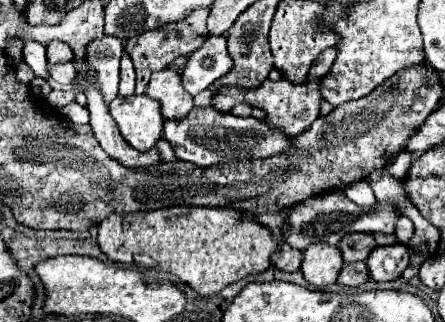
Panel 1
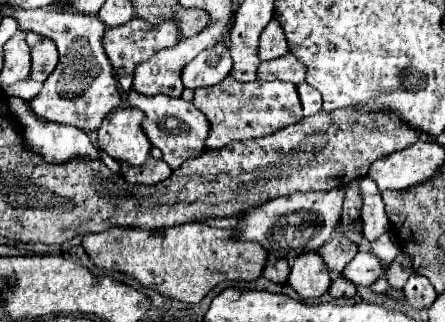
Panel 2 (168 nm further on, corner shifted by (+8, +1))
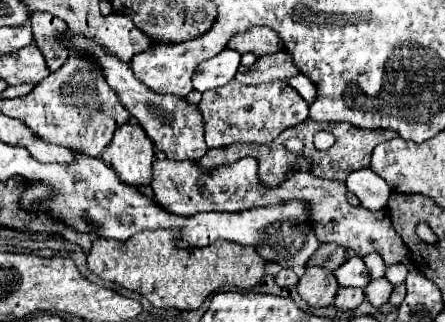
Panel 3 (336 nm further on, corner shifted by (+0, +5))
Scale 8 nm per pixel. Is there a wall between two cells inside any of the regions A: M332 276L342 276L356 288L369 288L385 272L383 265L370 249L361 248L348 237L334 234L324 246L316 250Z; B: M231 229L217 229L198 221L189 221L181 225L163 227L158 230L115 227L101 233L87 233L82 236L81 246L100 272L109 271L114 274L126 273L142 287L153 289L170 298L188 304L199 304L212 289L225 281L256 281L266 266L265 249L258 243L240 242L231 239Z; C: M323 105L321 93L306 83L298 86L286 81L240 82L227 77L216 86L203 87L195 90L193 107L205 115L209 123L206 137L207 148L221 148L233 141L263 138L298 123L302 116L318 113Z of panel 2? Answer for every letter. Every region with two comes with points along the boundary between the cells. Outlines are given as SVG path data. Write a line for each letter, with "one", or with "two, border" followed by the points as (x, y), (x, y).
A: two, border (360, 247), (357, 253), (339, 272), (340, 275)
B: one
C: two, border (296, 86), (299, 101), (303, 115)

